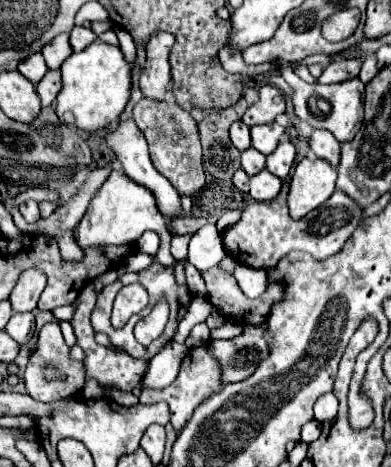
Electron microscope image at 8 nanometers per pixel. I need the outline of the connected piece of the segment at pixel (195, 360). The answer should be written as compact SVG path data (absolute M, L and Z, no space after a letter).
M197 346L197 348L191 348L187 352L187 356L183 358L181 362L181 370L179 370L179 376L171 382L171 386L163 388L163 390L141 390L141 404L153 404L153 402L159 402L159 400L165 400L169 404L169 410L171 410L171 424L175 428L175 432L179 434L185 424L191 420L195 408L207 400L213 392L219 392L219 388L223 388L223 382L221 382L221 364L219 360L209 352L207 346Z

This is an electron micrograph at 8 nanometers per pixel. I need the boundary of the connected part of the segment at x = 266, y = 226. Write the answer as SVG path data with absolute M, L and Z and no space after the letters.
M335 190L335 194L325 204L321 204L319 208L315 208L313 212L309 212L299 220L291 218L287 204L281 204L277 200L249 202L243 208L241 220L233 224L229 230L221 232L221 240L235 262L245 264L249 268L267 270L293 250L307 252L315 260L325 260L337 254L359 226L361 216L363 216L361 208L357 208L357 204L353 204L353 200L349 200L349 196L345 196L339 190Z

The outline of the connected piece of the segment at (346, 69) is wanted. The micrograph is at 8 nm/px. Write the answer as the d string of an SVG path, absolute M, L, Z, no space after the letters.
M361 58L335 60L335 62L331 62L331 64L323 70L323 74L319 76L319 82L321 82L321 84L335 84L335 82L343 82L343 80L355 78L355 76L359 76L361 64L363 64Z

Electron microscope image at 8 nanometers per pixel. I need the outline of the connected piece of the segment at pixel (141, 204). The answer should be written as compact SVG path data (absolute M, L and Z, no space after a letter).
M113 170L105 180L105 184L99 188L99 192L93 196L83 220L77 226L77 244L81 250L87 250L91 246L105 248L105 246L135 244L147 230L157 232L163 240L163 247L158 250L156 260L163 266L172 266L176 260L170 252L171 234L167 230L165 218L155 206L153 194L147 188L137 186L137 182L133 182L131 178Z

